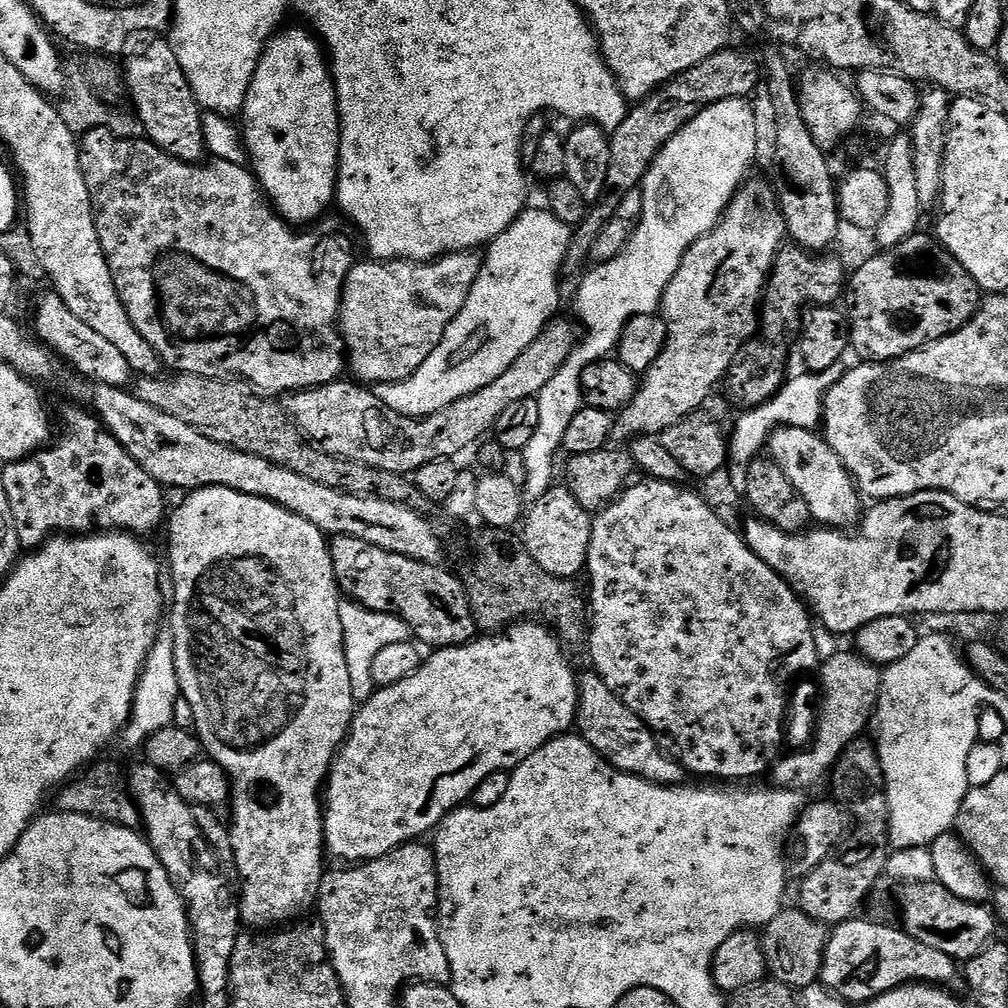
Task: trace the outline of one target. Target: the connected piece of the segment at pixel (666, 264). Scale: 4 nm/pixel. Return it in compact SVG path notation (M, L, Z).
M737 98L711 104L710 107L701 110L685 128L678 130L678 134L674 134L670 142L666 142L666 146L654 158L650 170L644 176L642 185L644 217L640 220L634 238L630 238L626 250L622 250L618 258L595 265L591 269L593 272L589 271L583 277L585 280L581 282L580 289L576 292L576 312L580 315L582 335L562 370L558 370L558 374L554 374L554 378L550 378L550 382L542 386L540 395L535 397L538 402L538 430L534 430L534 438L530 438L523 451L527 472L526 492L529 497L535 498L546 494L549 488L553 487L556 455L561 455L566 430L574 419L574 414L578 414L578 410L585 407L583 371L592 363L609 359L617 351L622 330L626 322L630 322L630 318L638 314L661 311L664 291L674 278L684 257L684 251L694 246L694 242L698 242L698 238L705 236L711 228L715 228L737 192L749 179L748 171L756 160L756 143L759 142L760 136L756 133L756 116L748 103L747 99Z

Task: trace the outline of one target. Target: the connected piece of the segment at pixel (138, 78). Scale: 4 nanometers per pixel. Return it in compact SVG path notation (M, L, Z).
M156 38L141 56L136 56L128 64L128 72L123 73L130 104L136 107L134 116L139 120L143 135L157 144L166 154L191 164L203 161L206 156L204 135L202 134L202 109L196 101L194 90L178 66L171 43L167 39Z

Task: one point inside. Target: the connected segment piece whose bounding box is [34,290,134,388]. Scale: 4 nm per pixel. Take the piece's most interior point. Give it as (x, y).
(57, 328)

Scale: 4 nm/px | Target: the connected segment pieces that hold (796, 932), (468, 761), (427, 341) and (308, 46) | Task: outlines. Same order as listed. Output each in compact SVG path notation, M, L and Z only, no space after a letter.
M785 907L762 928L764 961L768 964L767 975L793 990L817 983L824 961L824 951L828 945L828 933L829 929L825 925L807 916L799 907Z
M517 622L509 624L499 634L484 634L473 638L467 644L457 648L442 648L431 653L432 657L425 659L420 669L410 678L402 678L389 688L376 688L369 700L363 701L357 707L352 718L352 730L347 740L336 753L332 770L328 773L326 791L322 796L324 806L324 843L327 851L332 852L344 862L363 862L382 858L386 853L399 848L401 844L419 841L424 835L431 833L452 812L465 802L471 801L474 790L482 778L490 778L495 772L508 772L517 768L530 754L534 754L542 746L555 740L557 736L565 735L576 723L578 707L578 672L572 669L568 661L565 645L559 635L549 625L543 622Z
M479 251L452 252L438 260L417 262L414 260L379 261L368 258L365 264L353 263L344 283L344 293L340 299L340 335L344 337L346 364L355 379L364 386L396 384L414 375L418 366L434 354L442 342L450 322L458 318L474 282L484 265L484 257Z
M285 27L277 32L264 49L256 76L246 94L242 139L248 149L251 171L256 173L256 181L271 200L277 216L293 226L312 226L328 207L333 207L336 198L336 174L340 166L340 107L336 105L336 83L332 81L325 49L307 27L299 27Z

